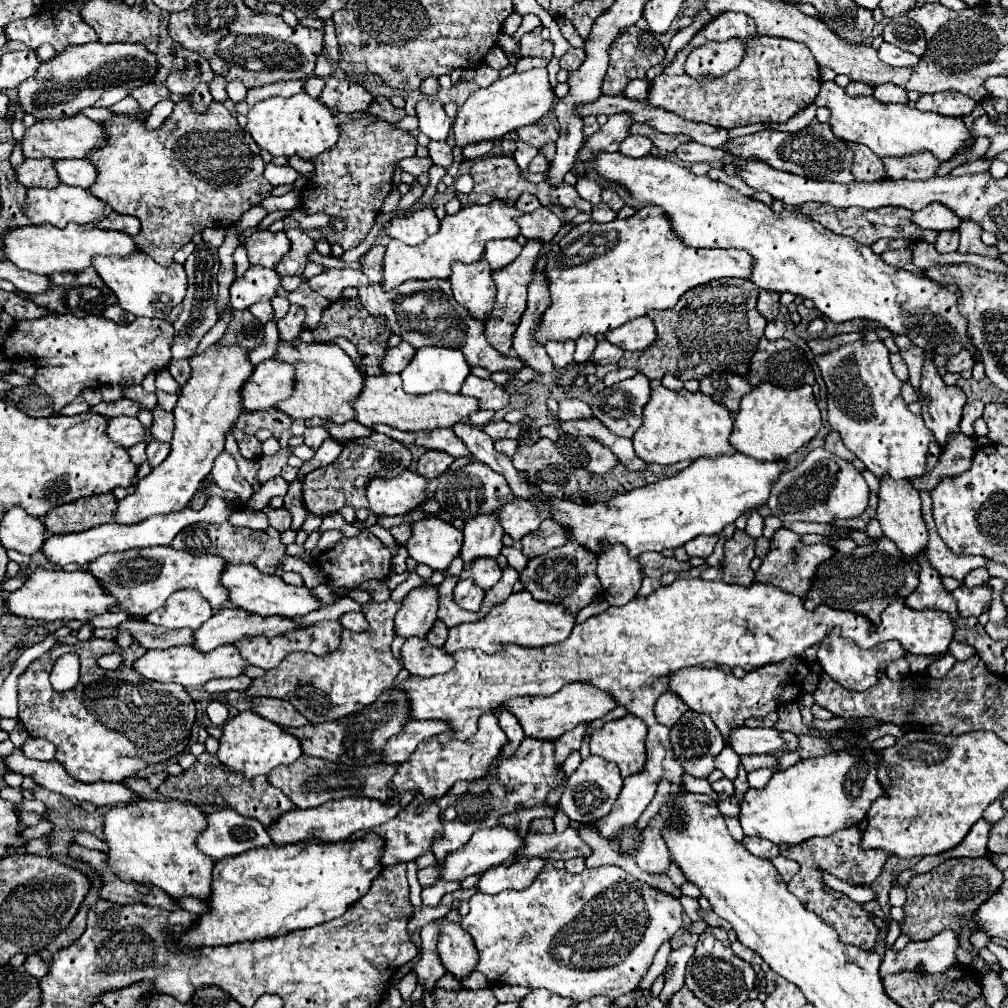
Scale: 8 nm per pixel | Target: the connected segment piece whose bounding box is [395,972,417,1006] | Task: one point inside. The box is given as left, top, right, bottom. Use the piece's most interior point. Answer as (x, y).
(407, 985)

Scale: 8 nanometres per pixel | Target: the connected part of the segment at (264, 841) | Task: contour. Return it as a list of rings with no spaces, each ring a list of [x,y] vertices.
[[[225,808],[207,814],[207,828],[199,834],[195,844],[205,856],[221,860],[257,846],[267,846],[271,838],[257,820],[243,818]]]

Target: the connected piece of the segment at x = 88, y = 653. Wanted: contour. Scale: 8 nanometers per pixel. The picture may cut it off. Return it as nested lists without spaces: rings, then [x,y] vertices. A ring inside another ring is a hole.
[[[91,638],[91,642],[77,642],[75,646],[69,644],[57,644],[37,660],[33,660],[25,672],[19,676],[19,720],[23,722],[29,736],[39,736],[55,744],[57,754],[55,760],[65,766],[65,770],[79,782],[123,782],[131,774],[137,774],[145,766],[165,762],[169,758],[175,758],[185,752],[189,746],[191,726],[195,722],[195,704],[179,684],[161,684],[139,678],[131,664],[145,654],[145,648],[141,648],[137,642],[127,652],[121,652],[125,662],[115,672],[105,672],[99,668],[97,658],[119,650],[115,642]],[[65,652],[77,652],[81,658],[81,676],[79,684],[73,690],[67,692],[55,692],[49,684],[49,672],[55,664],[55,660]]]

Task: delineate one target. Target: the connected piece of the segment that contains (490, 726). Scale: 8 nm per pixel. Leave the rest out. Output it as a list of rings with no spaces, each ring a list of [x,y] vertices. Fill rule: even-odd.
[[[487,712],[481,716],[479,730],[471,736],[467,742],[459,742],[451,736],[451,732],[439,734],[431,740],[425,740],[423,744],[417,746],[417,750],[409,756],[407,762],[397,766],[395,776],[391,778],[391,796],[401,790],[409,792],[419,792],[425,798],[441,798],[447,794],[447,790],[457,782],[457,780],[479,780],[485,776],[489,764],[497,758],[499,750],[505,746],[507,736],[503,734],[497,716],[493,712]]]

